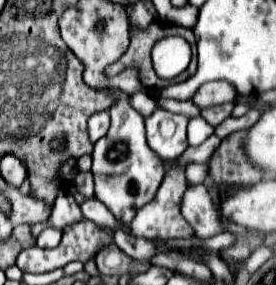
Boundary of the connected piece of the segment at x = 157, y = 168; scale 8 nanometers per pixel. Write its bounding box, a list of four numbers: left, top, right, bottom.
[92,87,166,223]

